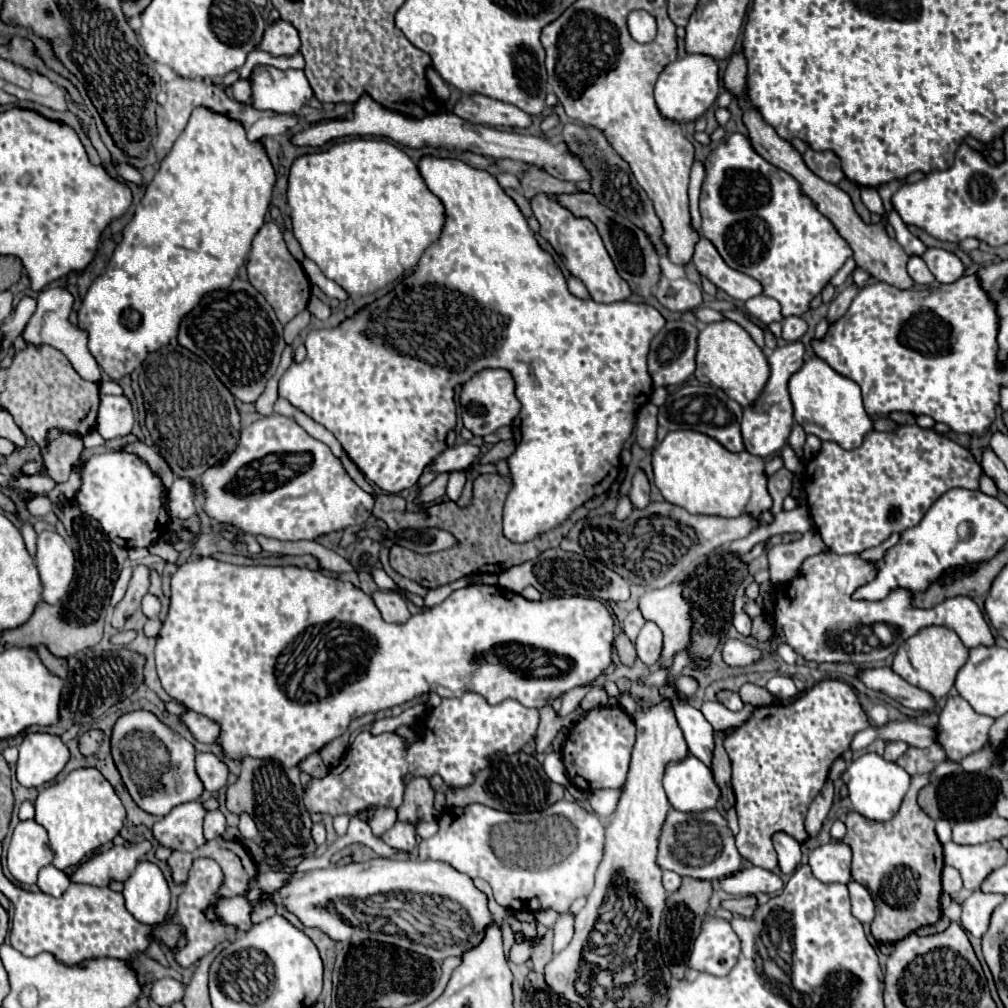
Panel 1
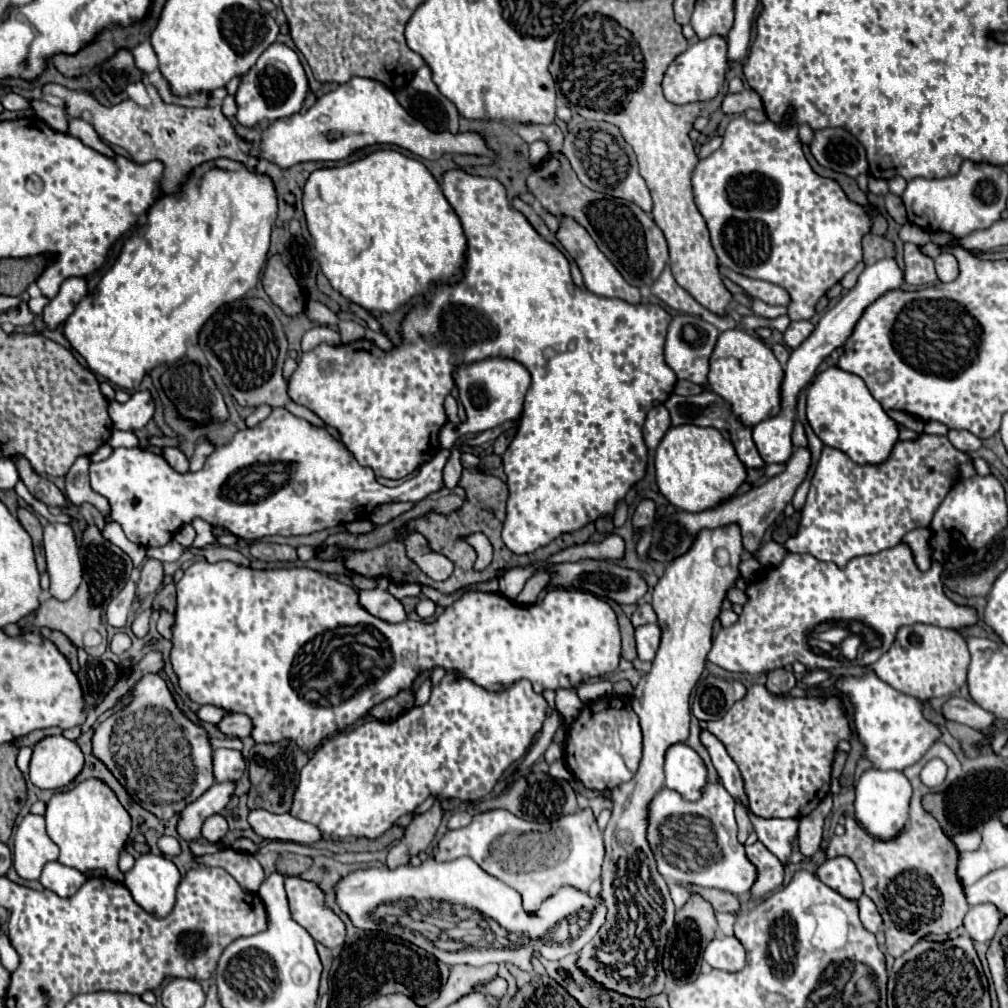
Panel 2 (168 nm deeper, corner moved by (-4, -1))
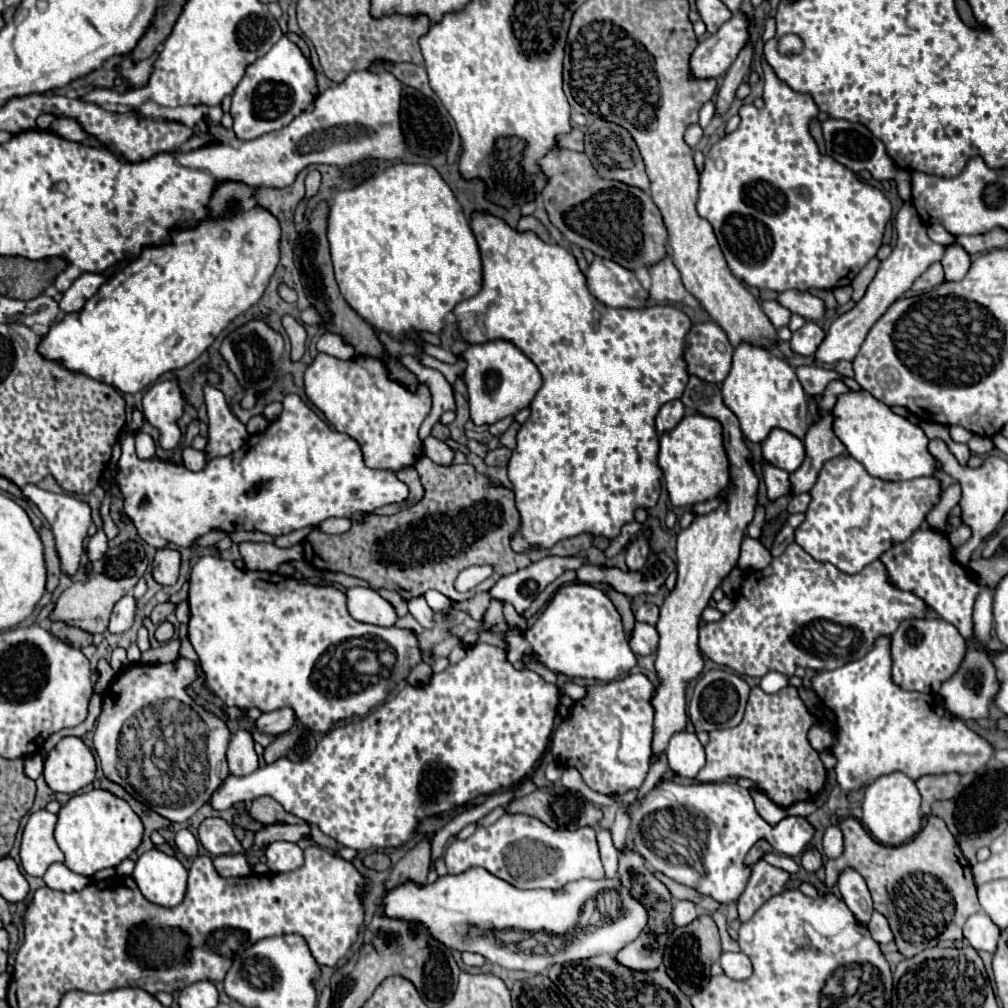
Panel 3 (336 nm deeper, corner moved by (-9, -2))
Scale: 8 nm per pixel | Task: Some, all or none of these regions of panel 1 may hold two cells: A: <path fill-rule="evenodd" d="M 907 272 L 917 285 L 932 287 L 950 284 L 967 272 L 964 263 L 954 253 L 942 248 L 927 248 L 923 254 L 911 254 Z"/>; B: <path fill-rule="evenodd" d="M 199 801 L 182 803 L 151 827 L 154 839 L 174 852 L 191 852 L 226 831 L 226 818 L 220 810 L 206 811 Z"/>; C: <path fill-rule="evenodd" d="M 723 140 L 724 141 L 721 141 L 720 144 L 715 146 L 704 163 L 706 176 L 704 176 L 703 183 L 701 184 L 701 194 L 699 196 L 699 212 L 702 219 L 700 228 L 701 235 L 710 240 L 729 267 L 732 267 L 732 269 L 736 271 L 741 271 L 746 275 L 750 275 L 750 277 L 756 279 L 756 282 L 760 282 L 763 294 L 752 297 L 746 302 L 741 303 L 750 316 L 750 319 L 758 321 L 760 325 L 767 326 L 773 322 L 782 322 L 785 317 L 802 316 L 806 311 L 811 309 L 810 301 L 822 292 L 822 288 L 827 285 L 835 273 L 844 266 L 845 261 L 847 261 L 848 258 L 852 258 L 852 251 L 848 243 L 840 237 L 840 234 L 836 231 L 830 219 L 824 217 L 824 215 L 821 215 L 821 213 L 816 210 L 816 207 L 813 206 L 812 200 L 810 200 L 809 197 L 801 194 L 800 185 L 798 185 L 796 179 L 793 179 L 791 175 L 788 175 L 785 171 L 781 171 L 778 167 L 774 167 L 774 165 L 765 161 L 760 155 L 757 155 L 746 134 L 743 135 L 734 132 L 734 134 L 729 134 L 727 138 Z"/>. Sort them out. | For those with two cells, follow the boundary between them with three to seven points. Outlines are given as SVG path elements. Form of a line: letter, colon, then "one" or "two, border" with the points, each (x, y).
A: two, border (920, 255), (928, 269), (936, 283)
B: two, border (207, 812), (202, 819), (202, 833), (206, 840)
C: two, border (763, 294), (773, 298), (780, 305), (780, 312), (785, 316)

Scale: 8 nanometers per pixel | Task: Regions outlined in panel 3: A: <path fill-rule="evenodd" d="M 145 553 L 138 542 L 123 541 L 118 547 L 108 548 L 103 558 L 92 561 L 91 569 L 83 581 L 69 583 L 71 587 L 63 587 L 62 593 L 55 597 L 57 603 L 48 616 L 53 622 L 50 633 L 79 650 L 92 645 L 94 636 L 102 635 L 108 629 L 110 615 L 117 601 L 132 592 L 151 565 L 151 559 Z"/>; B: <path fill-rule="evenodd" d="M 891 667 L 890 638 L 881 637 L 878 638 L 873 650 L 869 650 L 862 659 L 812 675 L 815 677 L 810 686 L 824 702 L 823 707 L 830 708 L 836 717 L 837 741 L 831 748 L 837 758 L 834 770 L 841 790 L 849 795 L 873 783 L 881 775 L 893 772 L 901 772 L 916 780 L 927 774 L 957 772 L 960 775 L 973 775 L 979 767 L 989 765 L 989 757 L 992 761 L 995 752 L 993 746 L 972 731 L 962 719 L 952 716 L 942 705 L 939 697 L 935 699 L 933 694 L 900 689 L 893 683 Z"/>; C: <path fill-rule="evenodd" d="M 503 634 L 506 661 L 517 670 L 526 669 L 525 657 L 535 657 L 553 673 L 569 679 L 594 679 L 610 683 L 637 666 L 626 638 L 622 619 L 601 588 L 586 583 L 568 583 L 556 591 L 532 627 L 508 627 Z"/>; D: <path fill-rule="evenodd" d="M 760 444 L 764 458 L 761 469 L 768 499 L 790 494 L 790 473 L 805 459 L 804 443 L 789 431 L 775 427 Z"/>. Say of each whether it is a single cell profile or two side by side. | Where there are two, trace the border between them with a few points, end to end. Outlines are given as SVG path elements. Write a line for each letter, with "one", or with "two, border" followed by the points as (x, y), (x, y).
A: two, border (53, 622), (59, 620), (94, 635)
B: one
C: one
D: two, border (763, 460), (767, 460), (771, 464), (784, 469), (789, 474)

